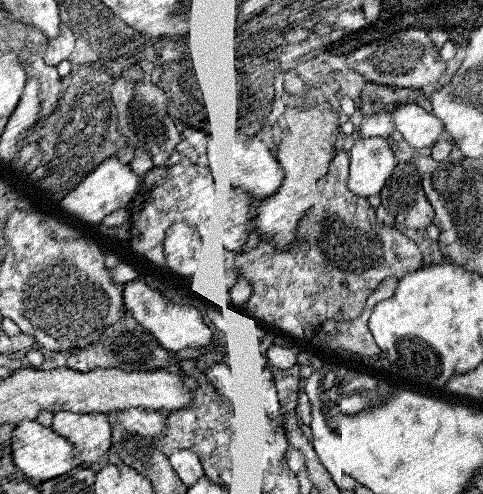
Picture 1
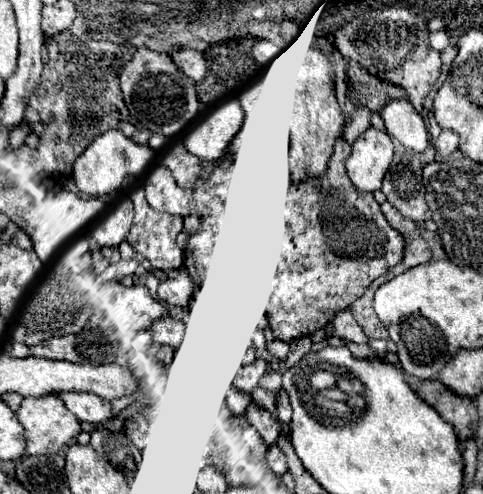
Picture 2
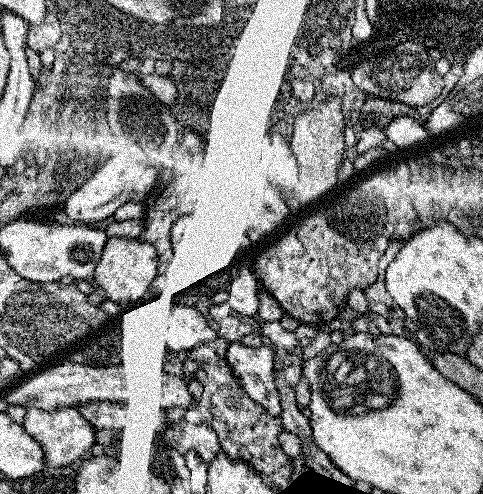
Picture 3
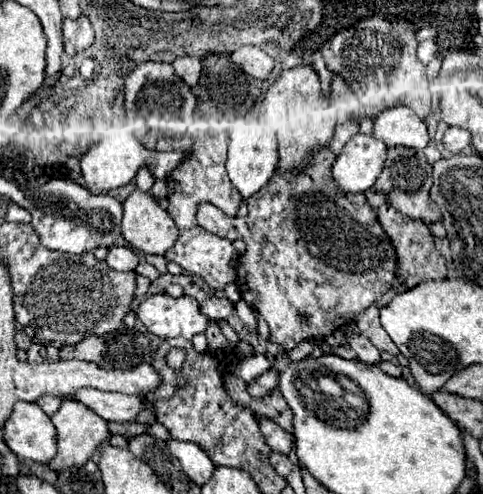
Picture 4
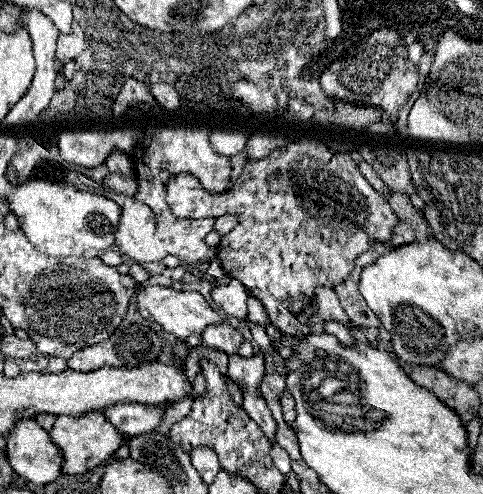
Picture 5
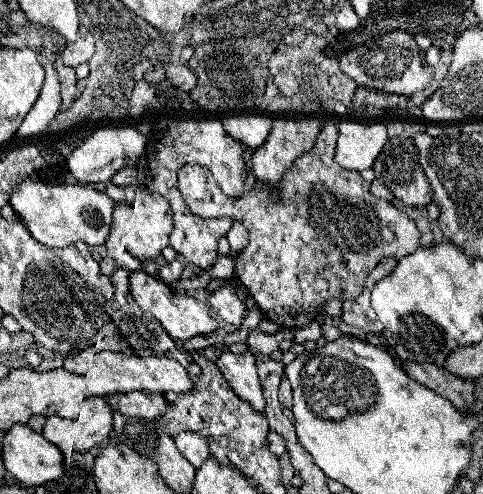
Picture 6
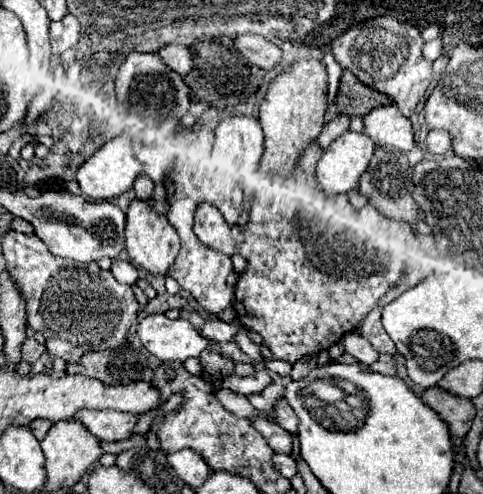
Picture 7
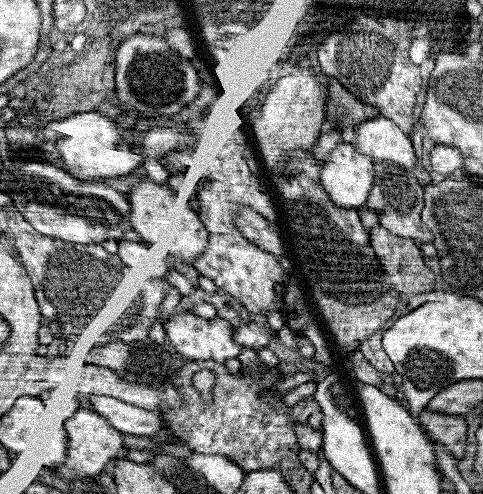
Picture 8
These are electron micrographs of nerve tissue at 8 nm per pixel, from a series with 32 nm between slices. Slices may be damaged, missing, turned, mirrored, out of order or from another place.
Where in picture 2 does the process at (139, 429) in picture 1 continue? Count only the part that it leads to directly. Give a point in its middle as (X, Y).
(88, 408)

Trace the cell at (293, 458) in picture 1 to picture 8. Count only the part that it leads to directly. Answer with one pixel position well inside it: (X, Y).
(309, 461)

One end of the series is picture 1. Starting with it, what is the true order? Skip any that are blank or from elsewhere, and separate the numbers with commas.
1, 6, 3, 5, 2, 7, 4, 8

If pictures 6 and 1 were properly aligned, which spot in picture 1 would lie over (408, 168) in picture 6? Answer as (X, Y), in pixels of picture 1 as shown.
(411, 191)

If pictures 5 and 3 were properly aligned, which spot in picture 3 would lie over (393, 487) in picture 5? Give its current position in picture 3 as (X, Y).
(399, 463)

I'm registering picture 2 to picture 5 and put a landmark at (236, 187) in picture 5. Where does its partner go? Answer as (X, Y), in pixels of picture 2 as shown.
(206, 188)

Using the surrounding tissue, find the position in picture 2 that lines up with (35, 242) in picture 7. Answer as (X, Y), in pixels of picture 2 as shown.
(29, 258)

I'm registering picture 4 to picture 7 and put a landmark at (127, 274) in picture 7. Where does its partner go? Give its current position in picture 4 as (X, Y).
(124, 260)

